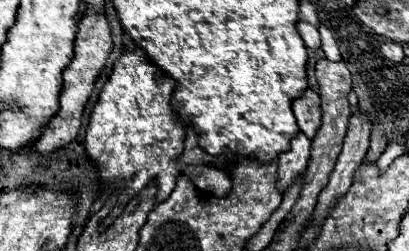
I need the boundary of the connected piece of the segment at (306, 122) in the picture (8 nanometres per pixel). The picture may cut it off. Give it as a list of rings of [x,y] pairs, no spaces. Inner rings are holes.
[[[306,89],[302,97],[294,101],[294,117],[300,127],[300,131],[312,141],[318,127],[320,127],[320,99],[318,93],[312,89]]]

